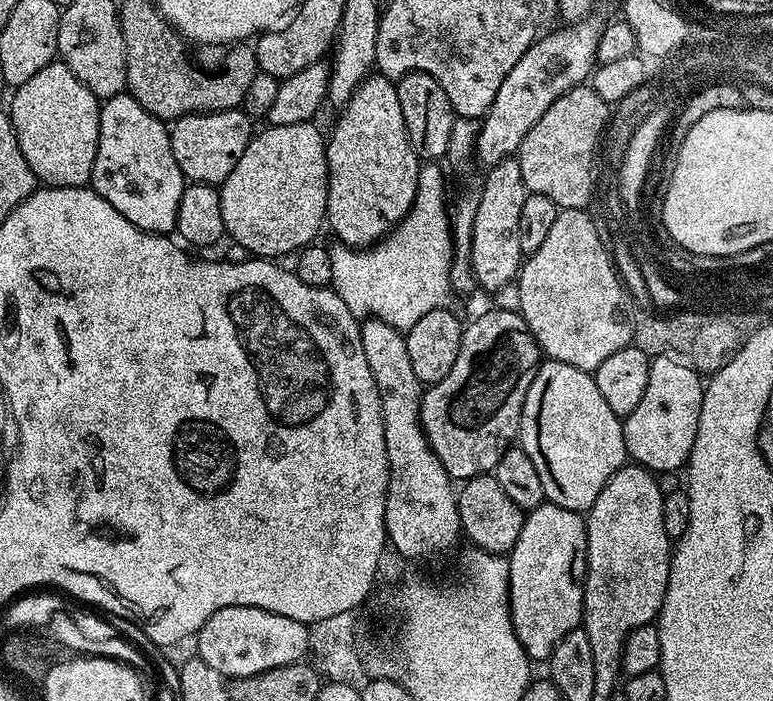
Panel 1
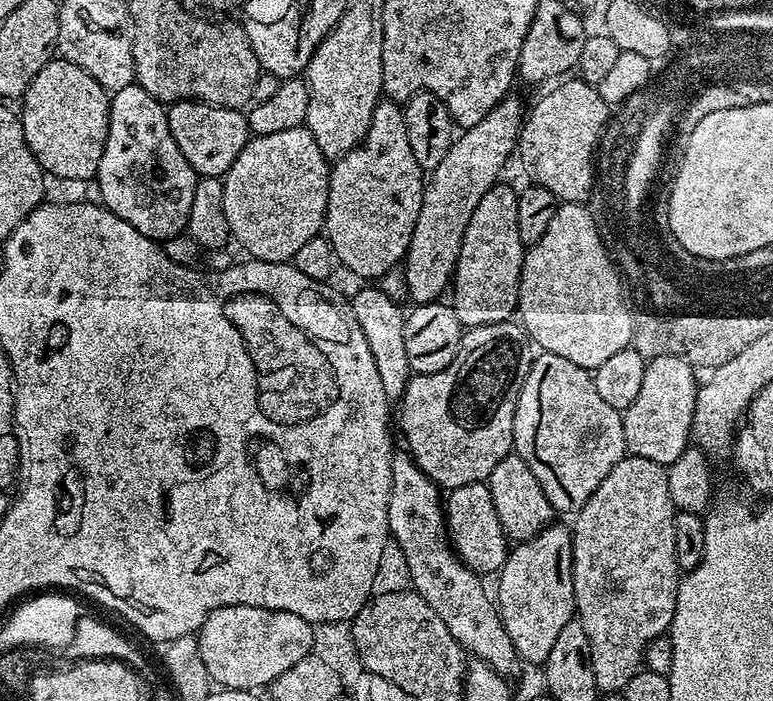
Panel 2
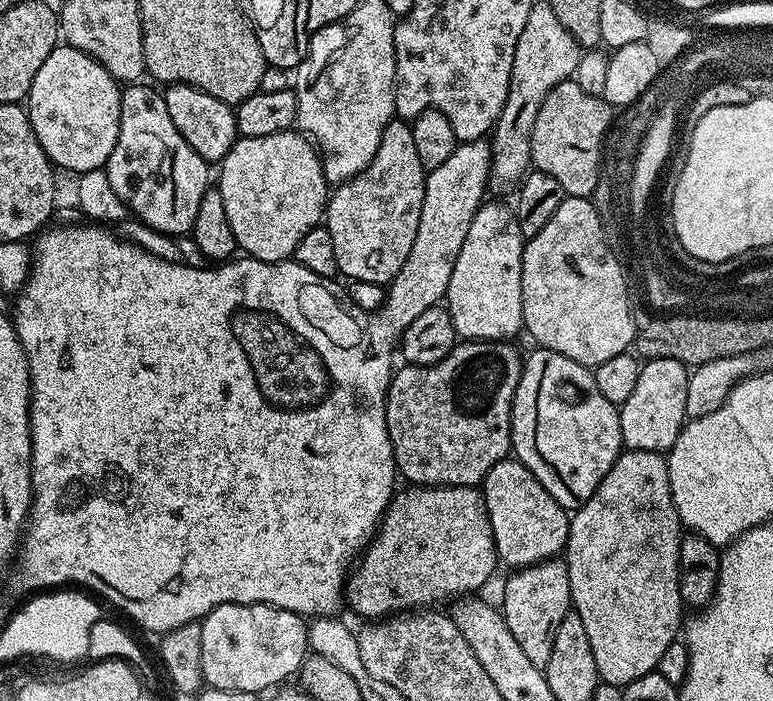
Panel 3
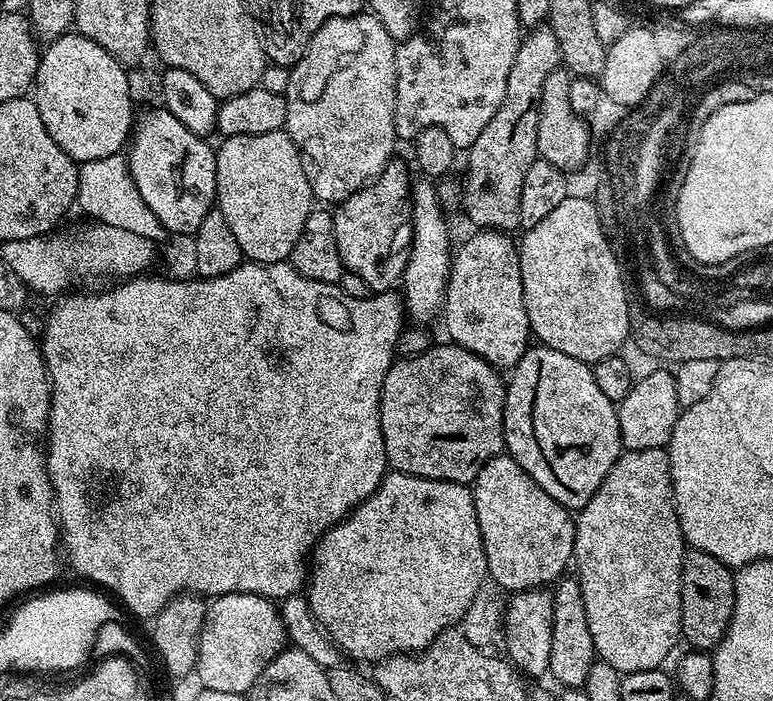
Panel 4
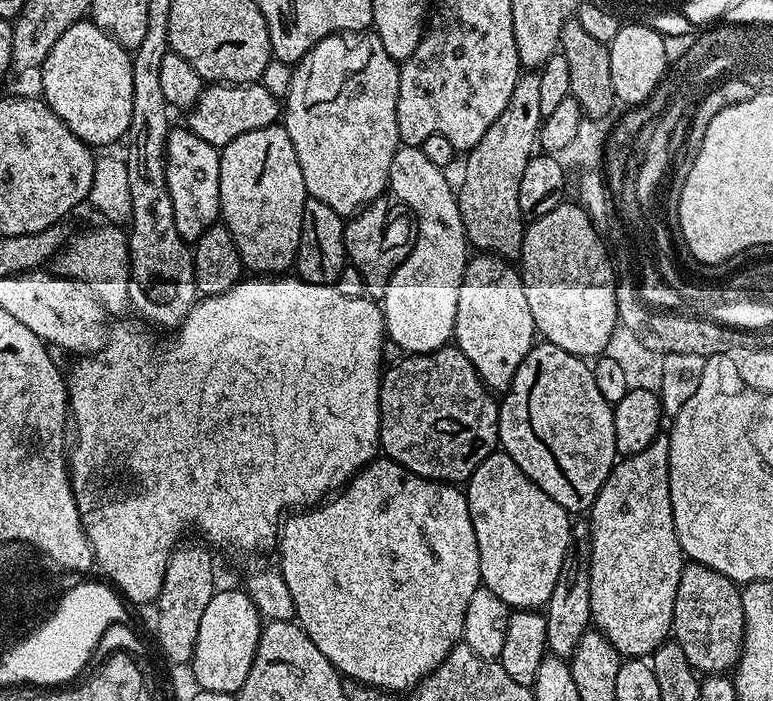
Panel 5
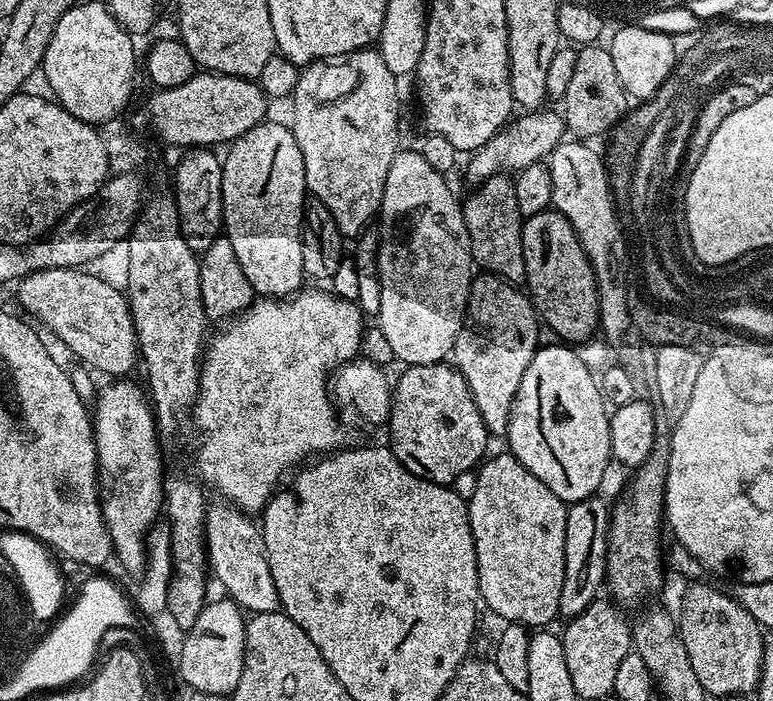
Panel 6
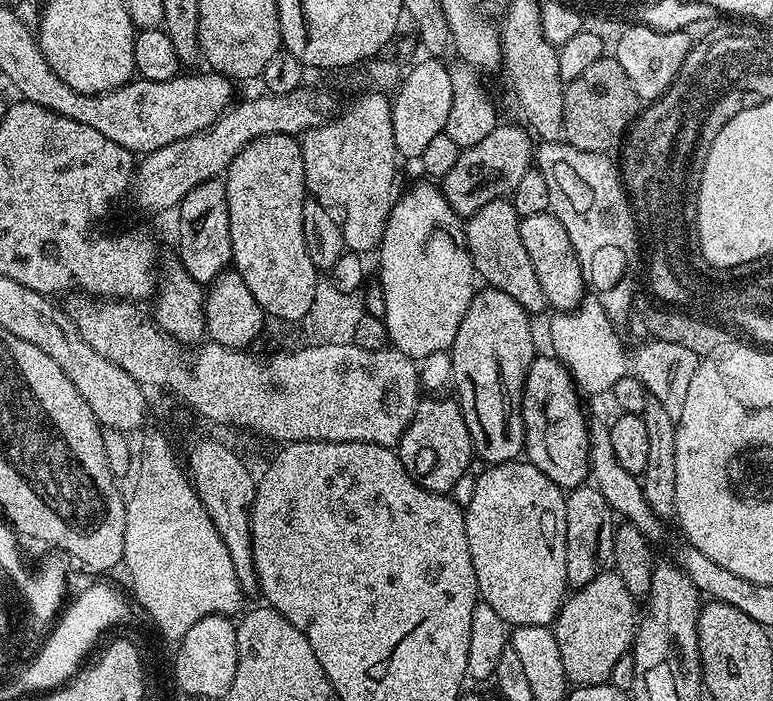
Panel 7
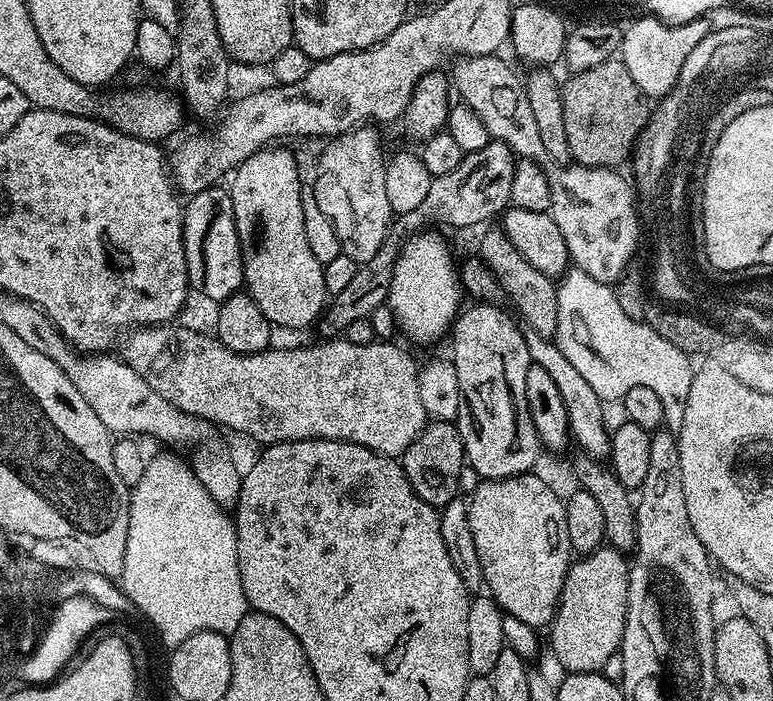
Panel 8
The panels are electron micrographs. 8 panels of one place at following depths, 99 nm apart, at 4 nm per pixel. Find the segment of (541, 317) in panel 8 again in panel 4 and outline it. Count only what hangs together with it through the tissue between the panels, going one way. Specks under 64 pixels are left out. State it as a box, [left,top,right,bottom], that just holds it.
[462,26,561,234]

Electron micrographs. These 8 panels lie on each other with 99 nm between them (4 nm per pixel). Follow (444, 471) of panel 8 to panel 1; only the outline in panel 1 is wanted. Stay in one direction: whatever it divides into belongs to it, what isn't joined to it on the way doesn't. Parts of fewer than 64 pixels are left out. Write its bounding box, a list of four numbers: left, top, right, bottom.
[420,311,542,482]

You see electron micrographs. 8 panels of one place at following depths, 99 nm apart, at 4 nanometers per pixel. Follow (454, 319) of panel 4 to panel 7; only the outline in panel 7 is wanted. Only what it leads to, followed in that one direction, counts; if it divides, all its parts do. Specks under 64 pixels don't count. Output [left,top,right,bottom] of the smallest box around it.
[450,287,538,465]

